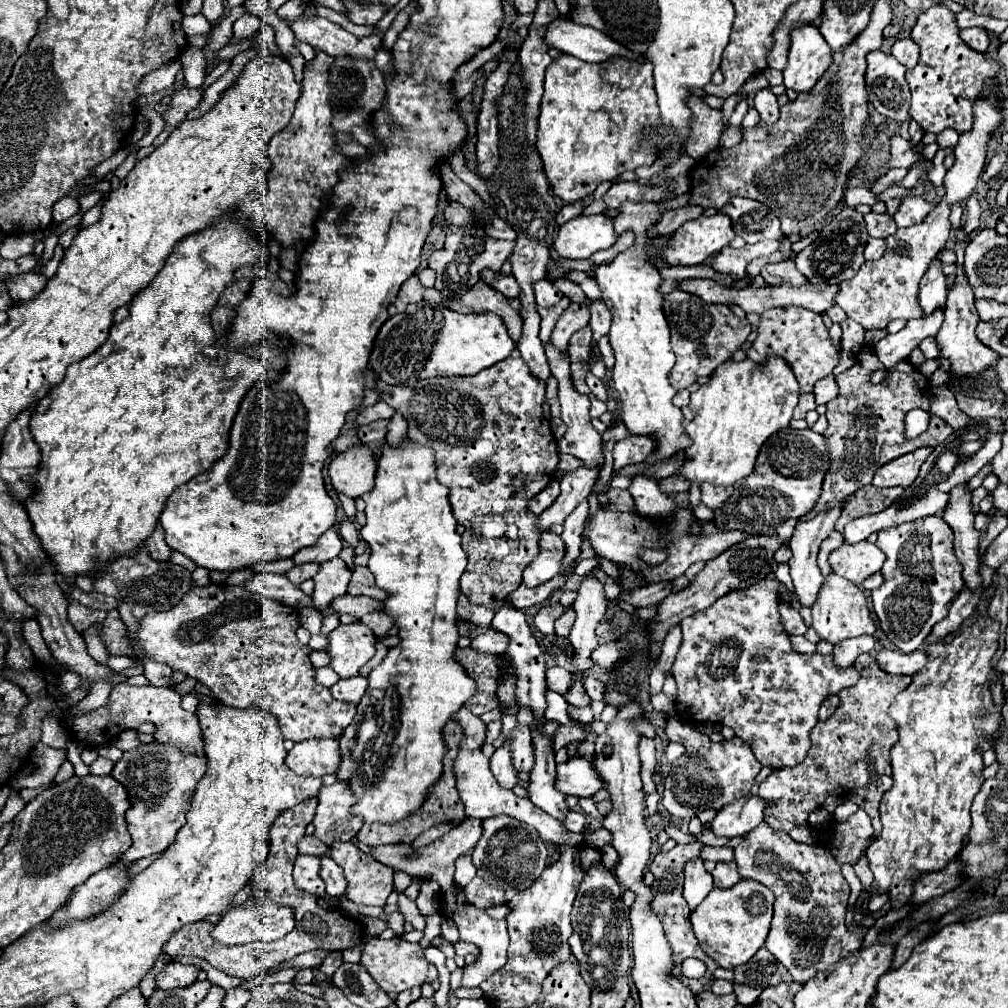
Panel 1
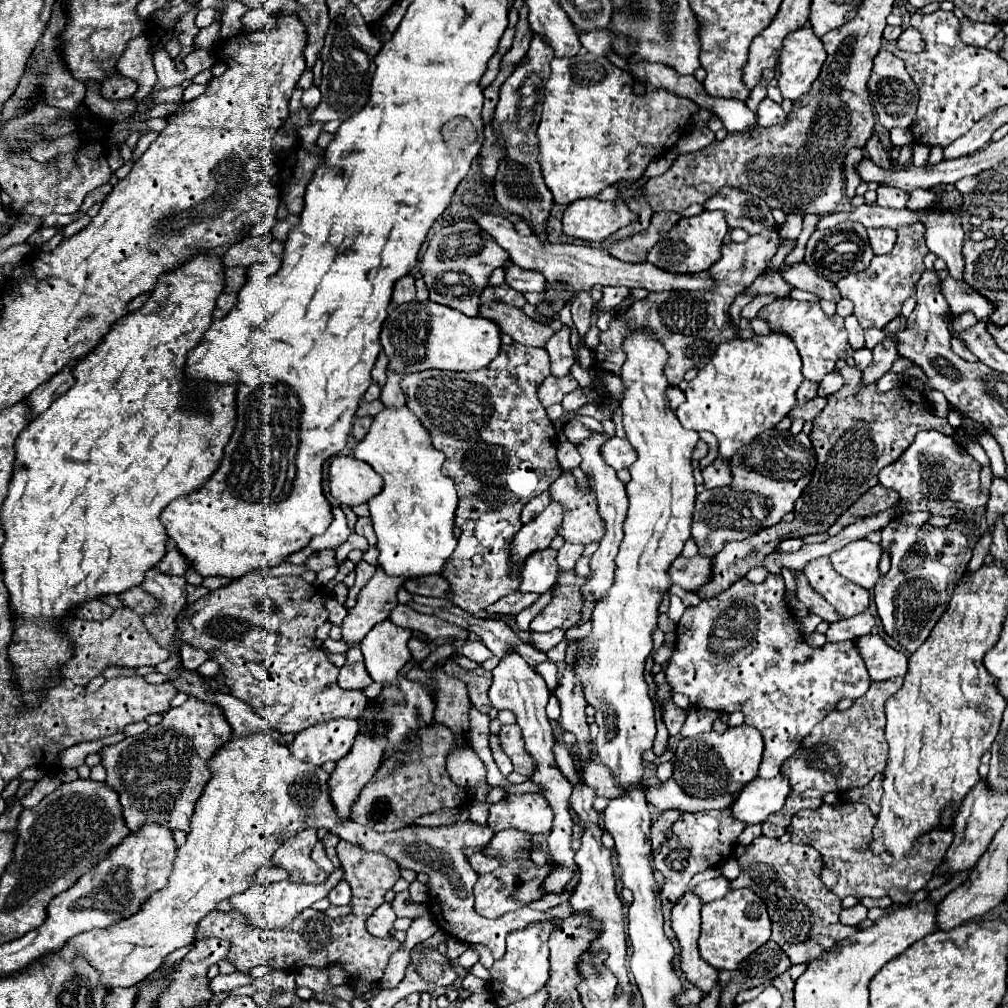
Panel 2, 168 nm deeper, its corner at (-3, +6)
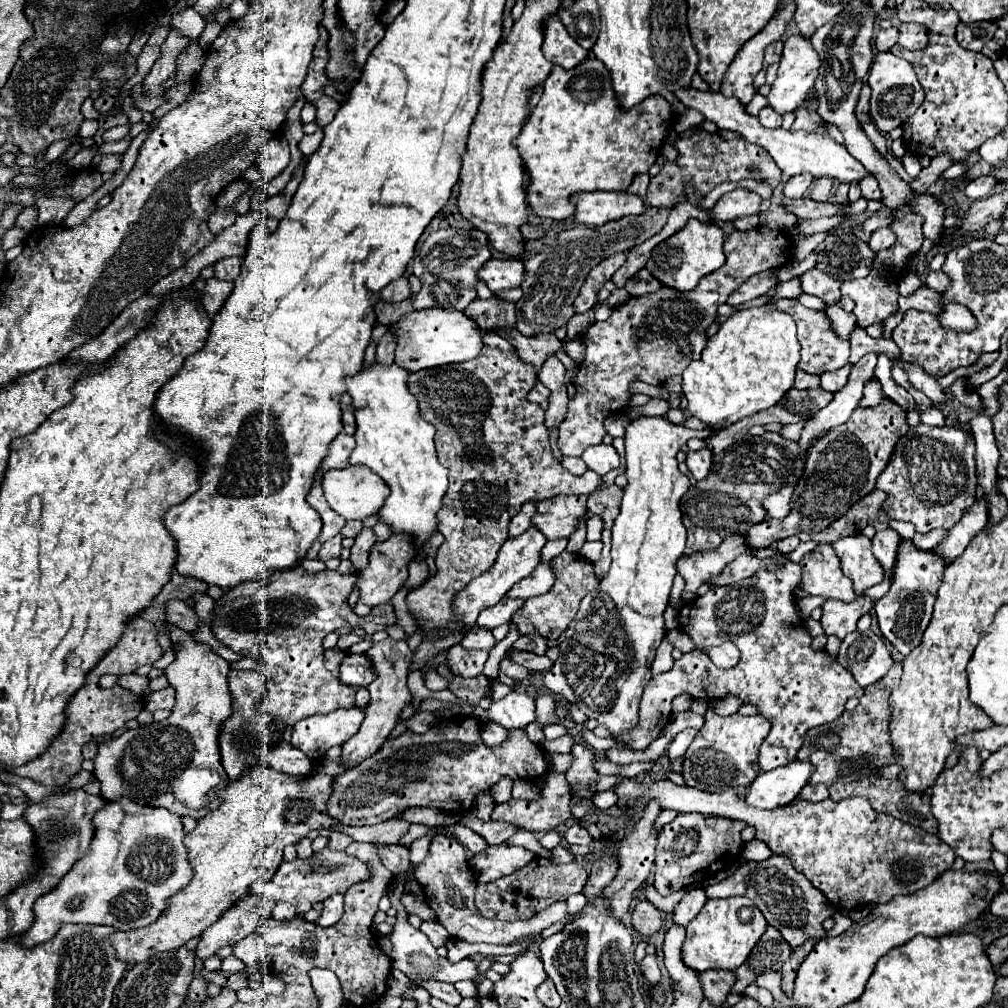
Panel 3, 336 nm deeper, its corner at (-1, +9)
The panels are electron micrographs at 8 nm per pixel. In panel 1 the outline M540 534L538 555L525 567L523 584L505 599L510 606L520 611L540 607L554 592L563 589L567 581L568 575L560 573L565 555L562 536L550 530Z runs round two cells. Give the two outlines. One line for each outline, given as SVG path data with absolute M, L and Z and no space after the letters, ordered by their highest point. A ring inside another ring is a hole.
M550 530L540 534L538 555L530 560L523 571L523 585L531 589L556 577L565 555L565 543L562 536Z
M558 572L558 575L549 582L536 588L527 588L521 584L518 589L506 596L505 602L510 603L515 609L520 611L534 606L541 606L554 592L564 588L568 575Z

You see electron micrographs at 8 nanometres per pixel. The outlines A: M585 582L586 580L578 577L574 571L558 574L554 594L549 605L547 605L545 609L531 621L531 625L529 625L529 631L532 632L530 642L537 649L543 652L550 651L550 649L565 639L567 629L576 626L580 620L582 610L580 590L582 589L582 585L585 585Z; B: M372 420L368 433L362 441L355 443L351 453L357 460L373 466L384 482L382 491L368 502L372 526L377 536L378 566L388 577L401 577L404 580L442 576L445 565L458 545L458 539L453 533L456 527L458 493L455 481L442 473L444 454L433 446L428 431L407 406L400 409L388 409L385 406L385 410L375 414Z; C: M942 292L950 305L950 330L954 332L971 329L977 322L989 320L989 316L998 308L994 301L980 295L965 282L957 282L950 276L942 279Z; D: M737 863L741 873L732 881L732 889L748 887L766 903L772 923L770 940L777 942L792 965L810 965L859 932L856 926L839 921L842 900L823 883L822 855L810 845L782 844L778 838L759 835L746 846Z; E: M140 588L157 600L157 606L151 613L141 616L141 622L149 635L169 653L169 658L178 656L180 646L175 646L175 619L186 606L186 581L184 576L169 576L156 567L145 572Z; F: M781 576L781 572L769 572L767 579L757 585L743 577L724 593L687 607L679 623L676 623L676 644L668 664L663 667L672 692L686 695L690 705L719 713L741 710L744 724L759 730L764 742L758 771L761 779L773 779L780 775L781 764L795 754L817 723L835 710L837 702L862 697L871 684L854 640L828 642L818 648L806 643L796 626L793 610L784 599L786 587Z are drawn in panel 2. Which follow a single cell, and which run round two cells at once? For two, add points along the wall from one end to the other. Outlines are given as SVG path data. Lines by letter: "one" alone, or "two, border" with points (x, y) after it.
A: two, border (566, 629), (557, 627), (550, 630), (532, 632)
B: one
C: two, border (952, 314), (970, 310), (979, 320)
D: one
E: one
F: one

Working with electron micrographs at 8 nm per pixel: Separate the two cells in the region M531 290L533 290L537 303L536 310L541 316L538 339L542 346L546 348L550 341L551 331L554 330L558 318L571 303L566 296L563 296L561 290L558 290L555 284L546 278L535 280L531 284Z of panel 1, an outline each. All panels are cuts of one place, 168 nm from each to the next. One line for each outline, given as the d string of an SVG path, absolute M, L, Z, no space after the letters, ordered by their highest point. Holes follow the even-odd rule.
M546 278L535 280L535 282L531 284L531 290L533 290L537 306L555 306L563 297L561 290L558 290L555 284Z
M563 296L560 302L552 307L537 306L538 314L541 316L540 329L538 339L543 347L546 348L547 343L550 341L551 331L558 322L558 318L562 315L564 310L570 305L570 301Z

